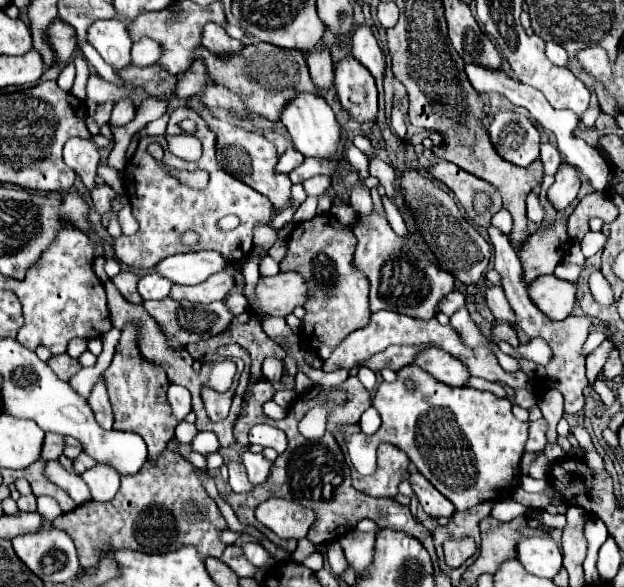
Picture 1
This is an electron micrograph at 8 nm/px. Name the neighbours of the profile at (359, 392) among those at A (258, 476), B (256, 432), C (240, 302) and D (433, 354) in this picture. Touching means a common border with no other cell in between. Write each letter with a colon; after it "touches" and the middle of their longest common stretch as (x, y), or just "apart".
A: touches (267, 477)
B: touches (274, 427)
C: apart
D: apart

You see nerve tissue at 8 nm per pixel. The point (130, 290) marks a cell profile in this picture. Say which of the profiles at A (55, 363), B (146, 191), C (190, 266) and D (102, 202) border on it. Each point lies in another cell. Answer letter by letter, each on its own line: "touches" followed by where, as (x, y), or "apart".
A: apart
B: touches (131, 269)
C: apart
D: apart

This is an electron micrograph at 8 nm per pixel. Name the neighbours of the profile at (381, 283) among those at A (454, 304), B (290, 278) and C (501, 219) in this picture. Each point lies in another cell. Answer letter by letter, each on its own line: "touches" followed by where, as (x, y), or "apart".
A: touches (444, 296)
B: apart
C: apart

